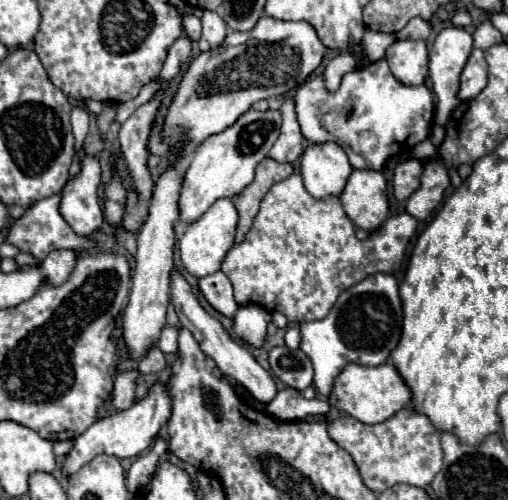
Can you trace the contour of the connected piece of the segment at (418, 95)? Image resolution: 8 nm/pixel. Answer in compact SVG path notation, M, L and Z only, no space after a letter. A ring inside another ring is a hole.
M385 59L371 63L369 67L357 69L355 75L345 75L341 83L341 91L329 93L323 89L323 79L315 77L309 79L303 87L295 93L297 99L297 115L301 133L311 143L323 143L323 141L335 141L343 147L349 147L347 157L351 161L351 167L359 169L375 169L381 171L385 161L393 155L397 155L401 149L411 149L417 143L425 141L431 133L431 121L433 121L433 95L431 91L421 87L407 87L399 83ZM349 77L355 79L353 91L349 87ZM339 111L343 111L343 117L339 117Z

